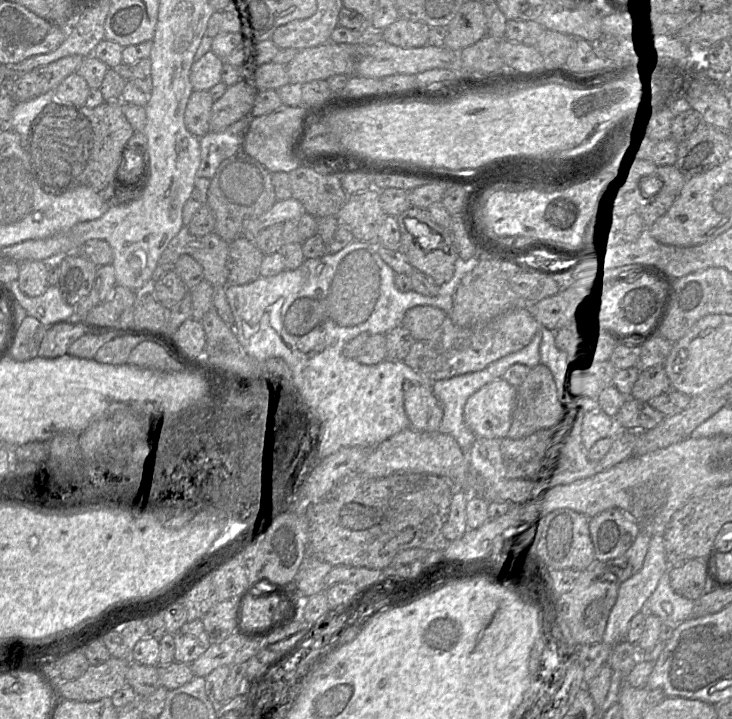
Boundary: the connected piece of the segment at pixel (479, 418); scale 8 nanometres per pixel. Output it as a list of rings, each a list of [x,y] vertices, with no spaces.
[[[500,380],[468,399],[463,410],[463,421],[476,439],[488,440],[507,436],[518,387]]]

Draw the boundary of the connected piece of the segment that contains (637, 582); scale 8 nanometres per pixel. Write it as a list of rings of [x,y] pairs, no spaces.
[[[663,534],[653,535],[642,568],[619,586],[618,596],[608,618],[602,642],[608,646],[625,640],[632,618],[639,612],[645,611],[646,603],[658,586],[661,576],[669,571],[666,559]]]

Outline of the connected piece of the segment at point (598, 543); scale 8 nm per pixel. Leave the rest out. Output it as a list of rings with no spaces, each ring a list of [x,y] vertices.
[[[620,508],[590,518],[589,529],[597,561],[605,563],[626,553],[640,534],[636,520]]]

